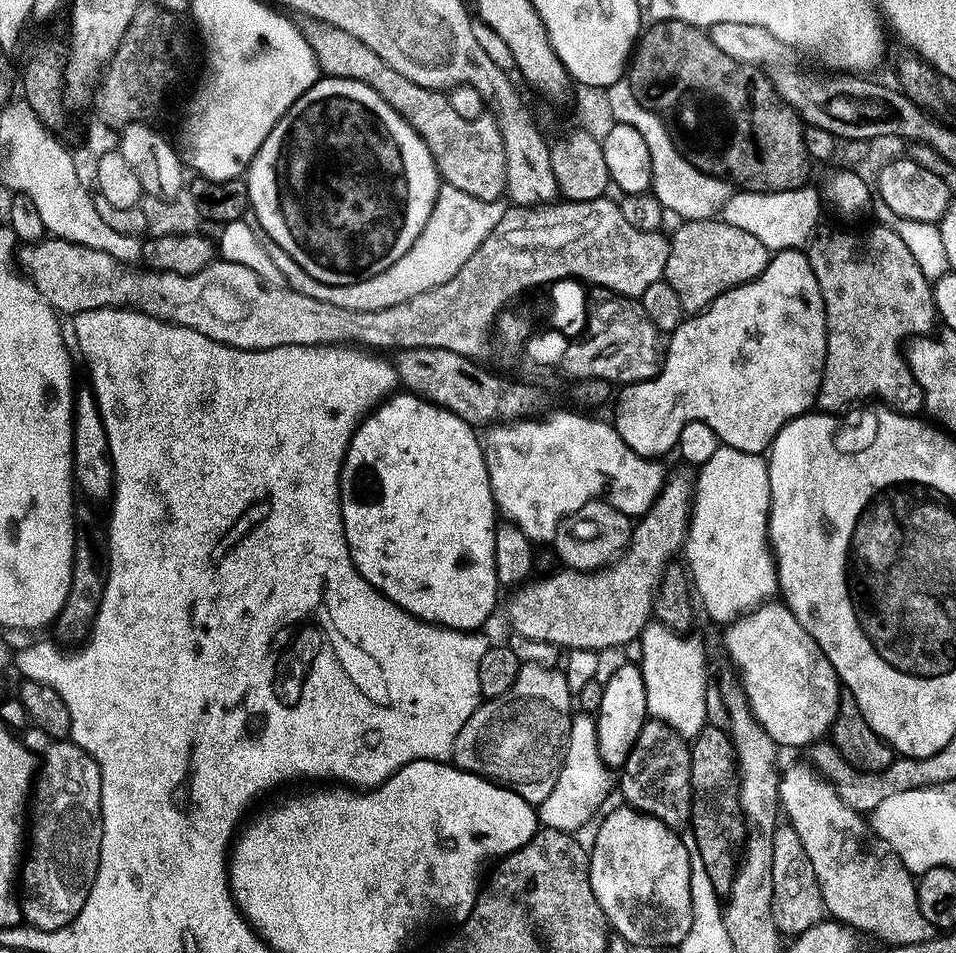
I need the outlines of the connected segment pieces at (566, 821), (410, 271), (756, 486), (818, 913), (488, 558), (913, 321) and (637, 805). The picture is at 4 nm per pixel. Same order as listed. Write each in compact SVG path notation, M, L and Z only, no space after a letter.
M588 714L573 715L568 753L553 792L538 806L539 823L559 832L575 833L576 828L582 827L599 810L600 803L607 798L611 788L613 791L614 776L600 757L595 719Z
M441 183L436 193L436 201L428 213L428 220L410 250L406 250L406 254L402 254L402 258L394 262L394 266L371 276L369 280L361 280L351 287L341 287L339 299L358 311L365 312L394 306L406 298L414 298L414 294L422 294L434 286L442 286L442 282L454 278L454 274L462 270L470 254L474 254L474 250L478 250L480 243L492 233L494 226L498 226L505 211L506 204L503 199L482 202L478 198L470 198L470 194L463 190L454 190L454 186Z
M721 446L714 450L710 462L699 465L694 476L692 511L688 517L688 534L684 538L682 560L699 607L701 604L705 614L719 626L730 624L777 595L776 561L768 542L769 510L770 474L768 461L761 453Z
M778 828L774 836L774 861L771 863L771 881L774 882L772 917L781 935L797 936L823 919L826 909L818 886L817 875L810 856L802 846L801 838L793 828Z
M407 390L397 391L376 405L356 428L356 433L350 438L348 449L340 471L340 509L342 510L342 526L346 546L350 550L350 558L354 566L390 602L394 602L402 610L406 610L419 620L428 624L439 624L441 628L454 628L462 632L483 629L488 615L496 608L496 567L494 566L494 542L496 541L496 526L498 509L496 499L490 486L490 474L484 461L484 446L481 437L476 436L477 429L467 424L458 414L438 407L421 396L416 396Z
M891 226L879 227L869 232L817 235L806 248L810 270L814 270L814 278L822 294L828 331L824 373L820 393L816 395L816 404L822 412L836 414L857 402L883 402L905 416L916 416L924 406L924 392L917 388L914 374L908 369L902 345L909 338L933 331L932 323L938 320L934 292L918 262L914 262L914 254L906 250L906 242L902 242Z
M645 719L642 730L626 758L618 776L618 792L631 807L664 823L666 827L680 830L691 818L691 784L689 741L674 731L664 721Z

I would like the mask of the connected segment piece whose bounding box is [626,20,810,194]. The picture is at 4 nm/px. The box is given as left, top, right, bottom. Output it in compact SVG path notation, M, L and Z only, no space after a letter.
M657 20L641 31L634 53L626 68L628 85L634 90L640 104L664 117L682 141L688 161L696 167L727 180L729 184L749 194L755 192L792 192L808 180L810 159L803 142L805 125L800 115L786 103L777 99L776 108L764 108L761 120L756 118L756 84L765 83L759 67L743 64L718 50L707 31L695 28L681 20Z

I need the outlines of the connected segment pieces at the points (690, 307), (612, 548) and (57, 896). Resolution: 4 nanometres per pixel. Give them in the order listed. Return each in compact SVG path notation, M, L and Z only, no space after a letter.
M723 218L710 220L685 220L677 223L676 233L671 233L668 241L668 257L662 279L674 286L674 294L678 294L678 302L682 302L685 314L703 312L723 294L732 288L742 286L762 274L770 259L770 249L762 246L754 234L746 234L746 230L738 230L738 226L730 226Z
M607 499L592 500L561 520L556 528L554 547L561 562L569 564L569 569L595 572L597 568L611 564L627 548L633 527L633 521L621 514L613 504L609 504Z
M35 726L22 736L22 742L29 752L38 757L38 775L34 780L34 812L36 808L36 833L30 836L30 852L32 857L22 864L22 888L24 896L19 897L21 917L31 927L43 932L53 932L66 928L74 922L74 918L86 906L86 898L90 894L90 886L98 874L100 847L102 846L102 814L100 813L100 767L71 739L56 740L47 736L43 730Z

